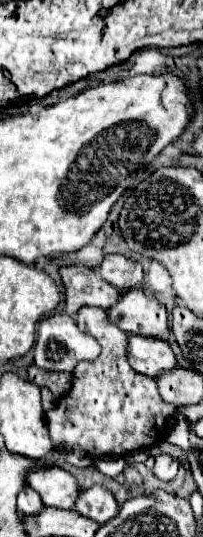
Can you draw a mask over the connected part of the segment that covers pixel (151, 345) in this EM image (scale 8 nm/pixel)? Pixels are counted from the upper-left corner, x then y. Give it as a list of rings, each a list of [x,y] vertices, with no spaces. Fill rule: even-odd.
[[[129,335],[129,349],[127,349],[129,365],[147,377],[157,377],[163,371],[171,371],[177,367],[177,359],[167,341]]]

